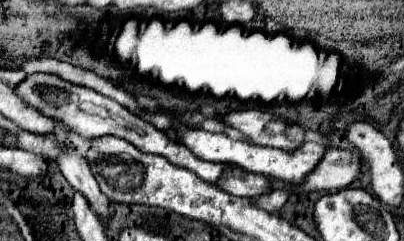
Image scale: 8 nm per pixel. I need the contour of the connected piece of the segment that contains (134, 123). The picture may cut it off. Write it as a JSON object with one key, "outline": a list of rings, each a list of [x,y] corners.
{"outline":[[[54,74],[26,76],[24,82],[20,86],[16,86],[16,94],[20,94],[20,98],[24,98],[24,102],[28,102],[28,106],[36,106],[42,114],[48,114],[48,118],[56,118],[56,120],[64,122],[64,126],[68,126],[68,130],[72,130],[74,134],[78,134],[82,138],[96,138],[96,136],[106,136],[106,134],[124,138],[124,140],[132,142],[138,150],[142,150],[146,154],[160,154],[160,156],[168,158],[172,164],[192,170],[194,174],[204,178],[204,182],[210,182],[210,184],[216,184],[226,170],[238,168],[234,164],[216,164],[216,162],[206,162],[206,160],[194,156],[184,144],[172,142],[166,134],[160,134],[160,130],[156,130],[150,122],[136,118],[130,110],[124,110],[124,106],[120,106],[112,98],[104,98],[102,94],[96,94],[84,86],[72,86],[72,82],[64,82],[62,78],[56,78]]]}

